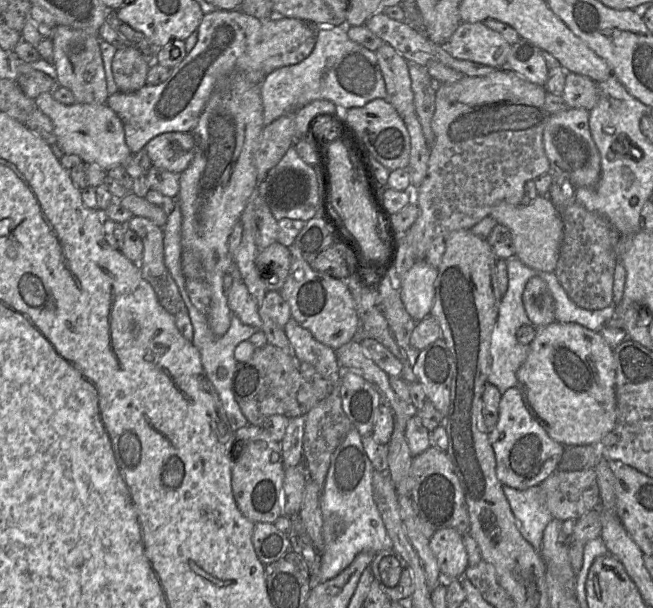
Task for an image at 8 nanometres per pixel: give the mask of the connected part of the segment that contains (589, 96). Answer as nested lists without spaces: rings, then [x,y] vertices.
[[[567,72],[562,98],[569,109],[584,108],[591,111],[598,102],[597,83],[590,78]]]

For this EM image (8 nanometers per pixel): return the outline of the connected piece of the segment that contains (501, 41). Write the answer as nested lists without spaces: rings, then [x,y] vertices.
[[[462,22],[445,44],[456,59],[471,61],[495,69],[506,68],[511,44],[483,22]]]

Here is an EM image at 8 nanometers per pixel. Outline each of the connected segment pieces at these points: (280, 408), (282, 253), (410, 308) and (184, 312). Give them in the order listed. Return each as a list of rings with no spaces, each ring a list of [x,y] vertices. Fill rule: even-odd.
[[[267,343],[257,348],[245,362],[237,362],[232,378],[232,392],[235,400],[250,425],[262,426],[272,415],[288,418],[306,416],[308,412],[331,392],[337,392],[326,379],[310,383],[300,372],[300,361],[279,347]]]
[[[279,242],[259,251],[256,266],[268,291],[280,291],[289,274],[291,260],[290,249]]]
[[[418,259],[398,278],[398,287],[405,309],[416,322],[424,319],[431,312],[437,274],[437,269],[425,259]]]
[[[133,216],[126,223],[126,227],[136,232],[142,239],[143,255],[138,265],[143,278],[153,288],[160,305],[173,317],[180,334],[188,341],[192,342],[193,327],[190,321],[188,310],[180,296],[179,289],[174,279],[165,265],[163,229],[154,224],[151,220],[138,216]]]

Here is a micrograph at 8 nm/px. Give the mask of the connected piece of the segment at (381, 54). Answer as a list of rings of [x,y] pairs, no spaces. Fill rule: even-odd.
[[[384,43],[374,52],[385,81],[385,100],[402,117],[414,114],[414,93],[407,60],[388,43]]]

